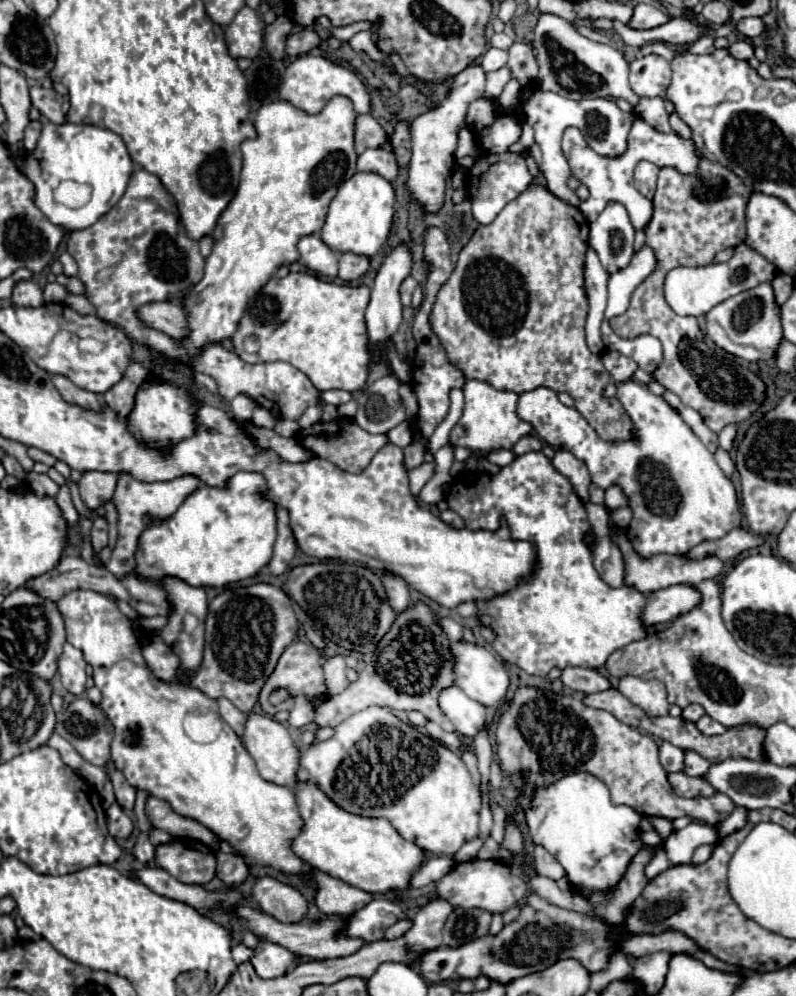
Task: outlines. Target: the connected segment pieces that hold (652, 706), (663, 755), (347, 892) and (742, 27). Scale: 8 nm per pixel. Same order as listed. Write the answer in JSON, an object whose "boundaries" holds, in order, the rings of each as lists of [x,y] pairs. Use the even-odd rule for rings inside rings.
{"boundaries":[[[[640,677],[620,679],[618,691],[636,707],[640,707],[648,717],[668,715],[670,703],[666,701],[666,689],[662,681],[642,681]]],[[[662,743],[660,747],[660,765],[672,773],[672,771],[682,771],[684,769],[684,751],[672,743]]],[[[314,871],[316,881],[318,881],[318,893],[316,893],[316,905],[320,911],[326,915],[340,915],[348,917],[350,913],[362,909],[372,895],[344,883],[342,879],[336,879],[328,873]]],[[[748,17],[748,19],[742,19],[742,21],[738,21],[736,23],[736,29],[738,29],[738,33],[742,35],[742,37],[746,37],[746,39],[752,39],[752,37],[758,37],[762,31],[764,31],[764,21],[762,19],[752,19],[752,17]]]]}

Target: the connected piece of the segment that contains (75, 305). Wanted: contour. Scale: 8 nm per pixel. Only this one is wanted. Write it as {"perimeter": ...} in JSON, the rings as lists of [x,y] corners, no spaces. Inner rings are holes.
{"perimeter":[[[68,295],[64,303],[70,305],[74,311],[78,311],[78,313],[82,313],[82,315],[96,315],[94,305],[92,305],[84,295]]]}

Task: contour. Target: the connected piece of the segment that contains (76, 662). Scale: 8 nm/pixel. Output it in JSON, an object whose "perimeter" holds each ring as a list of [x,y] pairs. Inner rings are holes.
{"perimeter":[[[70,643],[64,645],[64,651],[58,659],[58,673],[66,691],[70,691],[76,697],[84,693],[88,677],[86,677],[86,661],[80,649],[72,647]]]}

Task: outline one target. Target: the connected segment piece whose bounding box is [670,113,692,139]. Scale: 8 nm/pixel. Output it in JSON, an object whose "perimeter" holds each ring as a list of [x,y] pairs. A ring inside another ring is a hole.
{"perimeter":[[[676,113],[670,115],[670,127],[672,127],[672,131],[678,133],[680,137],[684,137],[684,139],[692,139],[690,129],[686,129],[686,125],[682,125],[682,119],[680,119]]]}

